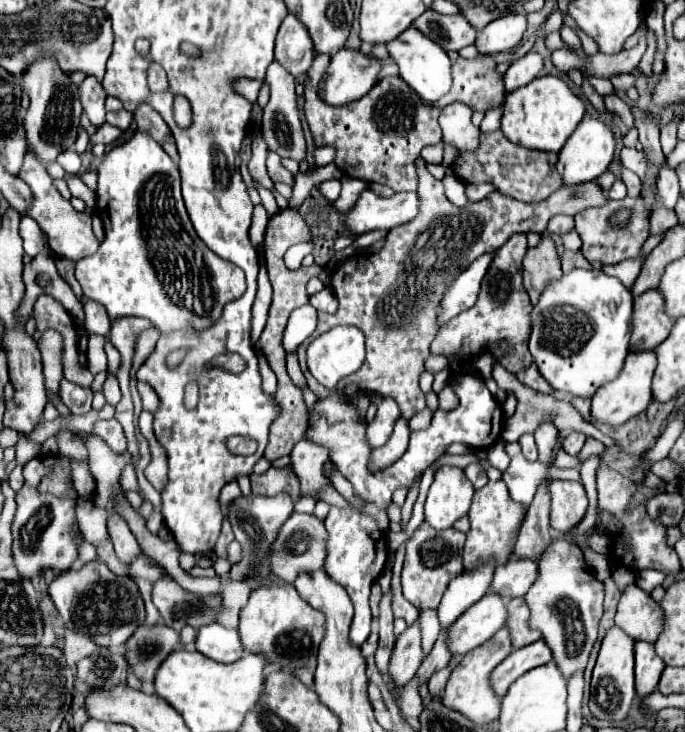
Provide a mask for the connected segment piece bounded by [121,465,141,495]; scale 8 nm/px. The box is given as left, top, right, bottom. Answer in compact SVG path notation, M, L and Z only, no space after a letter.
M129 465L125 471L123 471L123 479L121 479L121 485L127 489L127 491L135 491L141 495L141 489L139 489L139 483L137 483L137 477L135 477L135 469Z

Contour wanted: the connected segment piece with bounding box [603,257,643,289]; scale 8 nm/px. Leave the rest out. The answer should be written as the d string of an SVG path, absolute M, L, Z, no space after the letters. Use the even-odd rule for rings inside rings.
M639 257L639 259L627 259L627 261L621 261L617 265L605 265L603 273L615 275L629 289L635 283L641 265L643 265L643 257Z

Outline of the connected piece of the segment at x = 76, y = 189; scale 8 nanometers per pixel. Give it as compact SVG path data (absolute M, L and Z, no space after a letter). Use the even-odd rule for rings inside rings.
M71 175L67 177L67 185L69 185L69 191L73 197L79 197L87 203L89 209L95 209L95 193L79 179L79 175Z

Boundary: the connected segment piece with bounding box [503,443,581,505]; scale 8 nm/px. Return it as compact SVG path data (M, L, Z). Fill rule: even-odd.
M505 443L505 451L511 457L511 463L503 473L503 481L507 483L511 497L519 503L529 505L533 501L537 485L545 477L581 482L580 472L577 469L560 469L556 466L549 467L541 461L527 461L521 455L519 443Z

